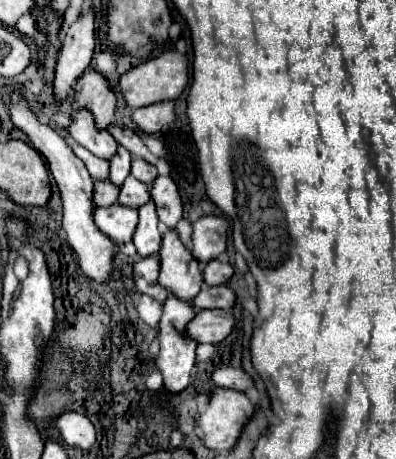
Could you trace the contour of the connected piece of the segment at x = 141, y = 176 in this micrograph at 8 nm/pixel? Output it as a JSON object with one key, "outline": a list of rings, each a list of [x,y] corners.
{"outline":[[[134,157],[132,159],[132,171],[130,171],[138,181],[142,181],[142,183],[146,183],[148,187],[154,183],[154,179],[158,177],[158,171],[156,171],[156,167],[154,165],[150,165],[150,163],[146,163],[144,159],[138,159],[138,157]]]}

